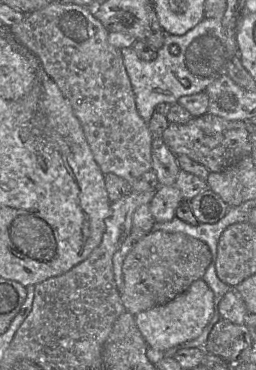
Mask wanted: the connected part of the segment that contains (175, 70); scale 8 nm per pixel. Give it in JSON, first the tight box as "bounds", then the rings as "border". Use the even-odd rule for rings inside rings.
{"bounds":[120,18,238,124],"border":[[[204,18],[184,35],[165,36],[164,44],[153,61],[140,59],[132,47],[120,50],[137,111],[148,124],[158,104],[172,105],[183,96],[203,92],[209,84],[226,75],[230,62],[238,52],[238,45],[233,31],[226,31],[223,27],[222,19]]]}

